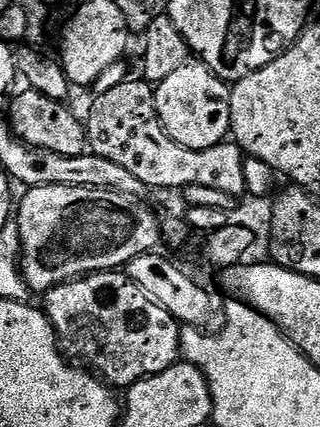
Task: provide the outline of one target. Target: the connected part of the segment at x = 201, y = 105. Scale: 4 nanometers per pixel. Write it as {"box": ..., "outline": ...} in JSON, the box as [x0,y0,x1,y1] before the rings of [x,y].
{"box":[155,61,232,149],"outline":[[[192,61],[181,65],[177,73],[169,73],[162,83],[158,84],[155,93],[155,109],[163,127],[175,140],[189,149],[209,149],[213,145],[224,142],[231,135],[231,93],[232,88],[228,80],[222,79],[219,74],[202,61]]]}

